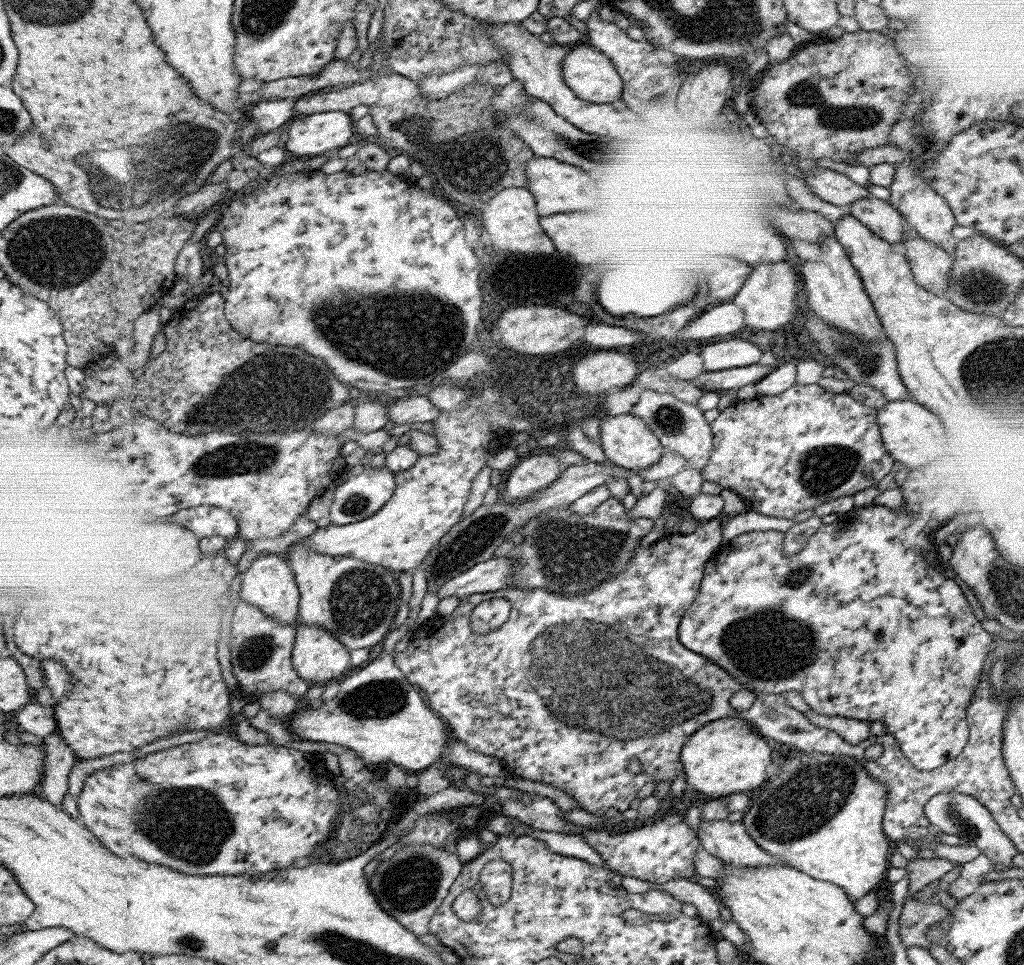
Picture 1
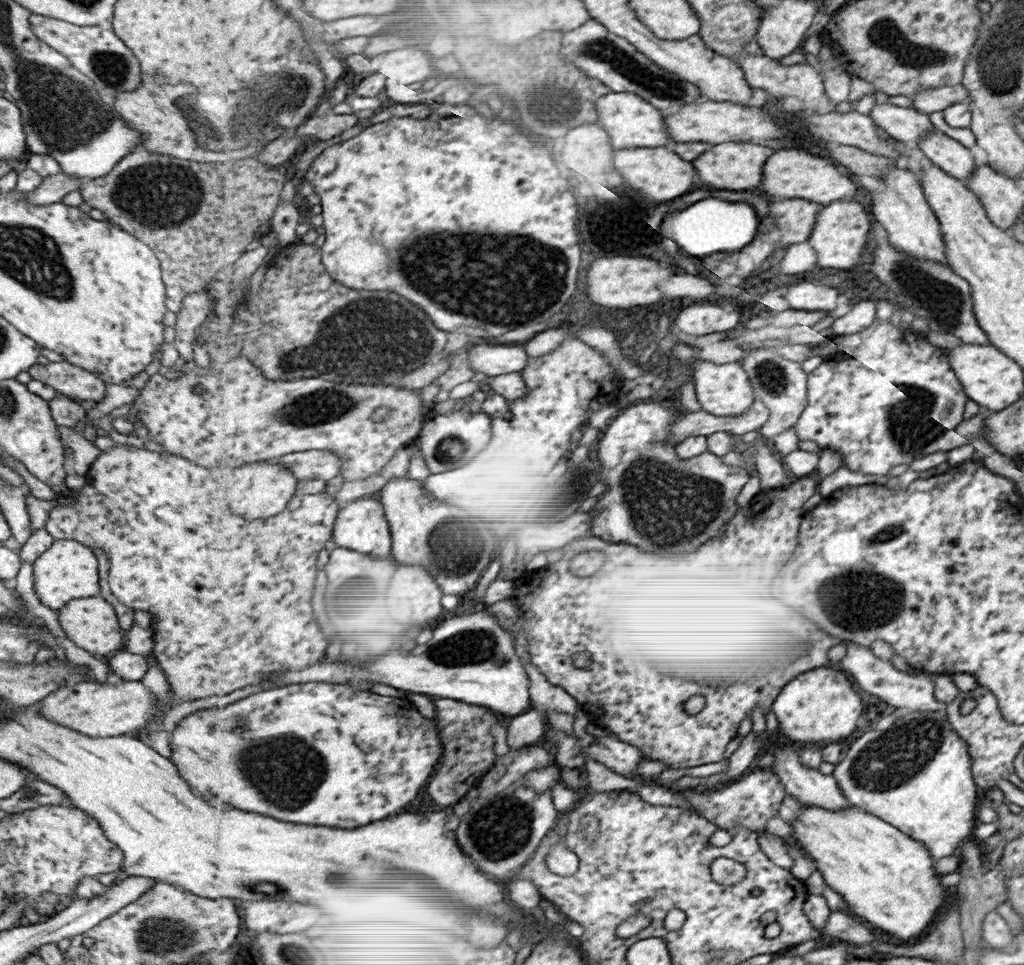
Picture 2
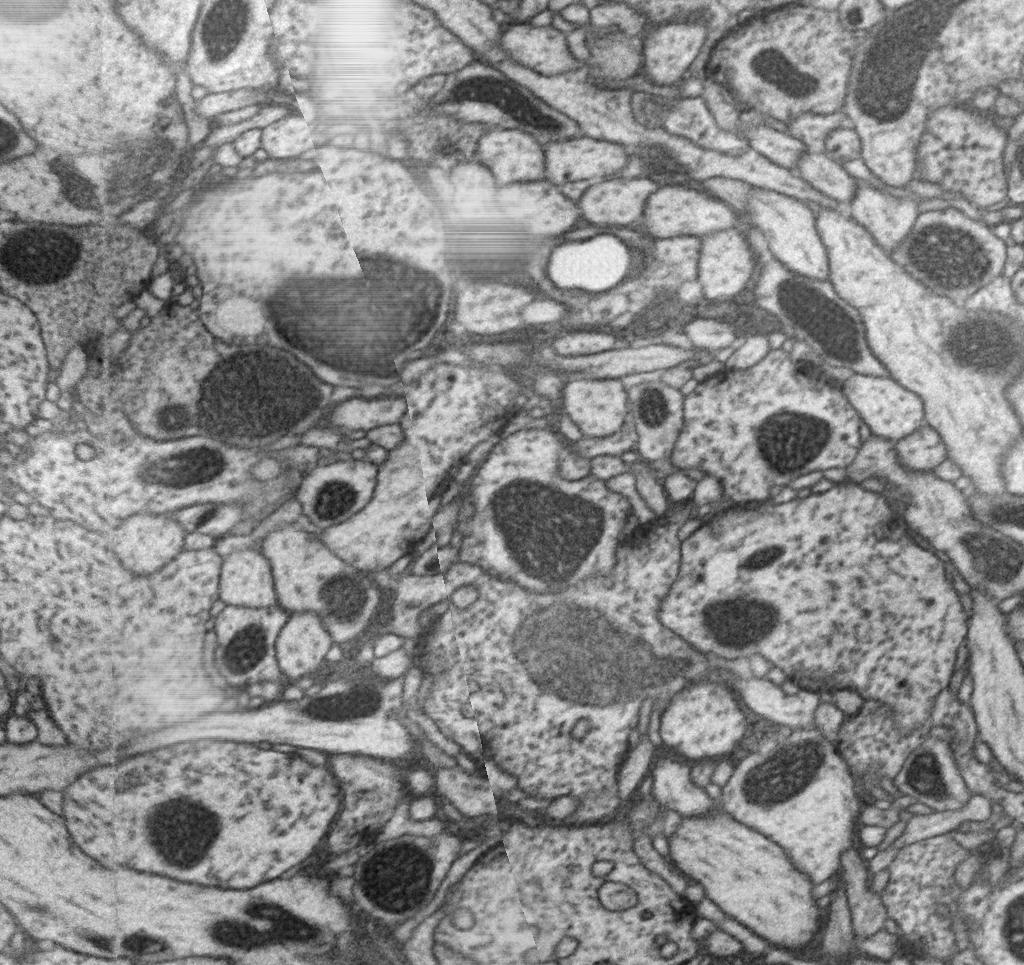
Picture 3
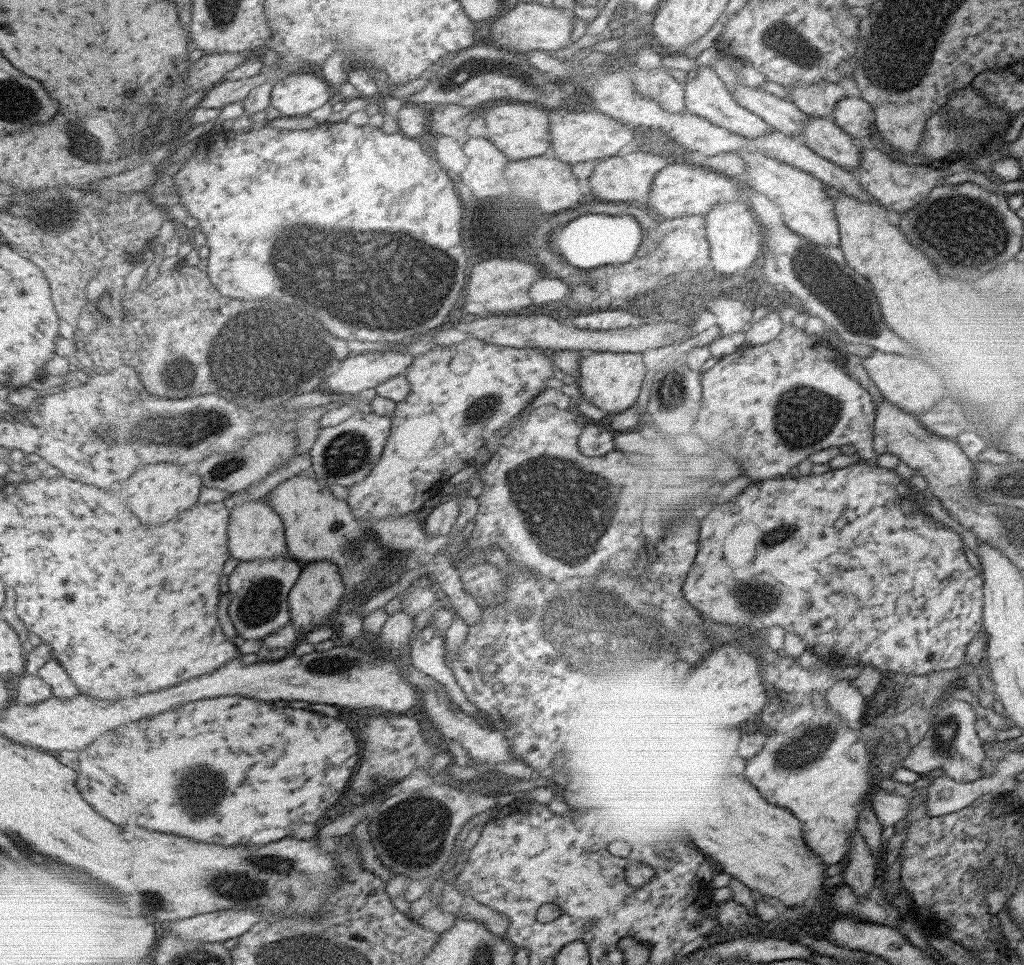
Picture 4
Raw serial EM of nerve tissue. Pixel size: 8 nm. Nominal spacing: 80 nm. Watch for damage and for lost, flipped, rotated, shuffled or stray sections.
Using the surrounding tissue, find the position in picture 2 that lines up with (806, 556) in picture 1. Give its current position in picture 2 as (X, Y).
(902, 509)

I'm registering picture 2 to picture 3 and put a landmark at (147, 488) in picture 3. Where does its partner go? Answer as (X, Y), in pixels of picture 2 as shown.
(262, 428)

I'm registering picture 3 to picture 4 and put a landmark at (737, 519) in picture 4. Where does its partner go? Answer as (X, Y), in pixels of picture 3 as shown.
(718, 544)

